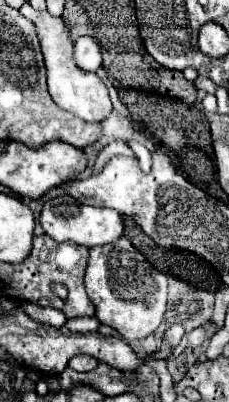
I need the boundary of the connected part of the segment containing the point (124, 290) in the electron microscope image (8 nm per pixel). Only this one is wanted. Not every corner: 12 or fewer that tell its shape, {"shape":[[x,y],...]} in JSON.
{"shape":[[127,238],[93,248],[85,290],[125,340],[157,330],[167,276]]}

